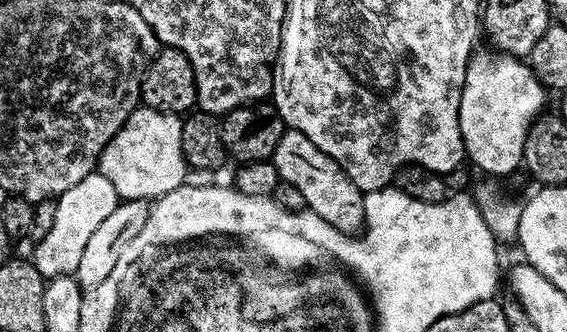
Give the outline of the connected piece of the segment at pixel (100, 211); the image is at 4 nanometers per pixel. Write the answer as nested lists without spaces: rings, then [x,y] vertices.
[[[98,170],[82,178],[78,186],[70,186],[70,190],[63,192],[57,199],[57,214],[50,234],[35,243],[36,253],[31,253],[30,259],[37,270],[45,278],[73,275],[76,267],[79,266],[82,254],[85,253],[90,234],[94,233],[94,230],[114,213],[116,205],[120,202],[120,195],[114,190],[114,186],[110,186],[109,180]]]

